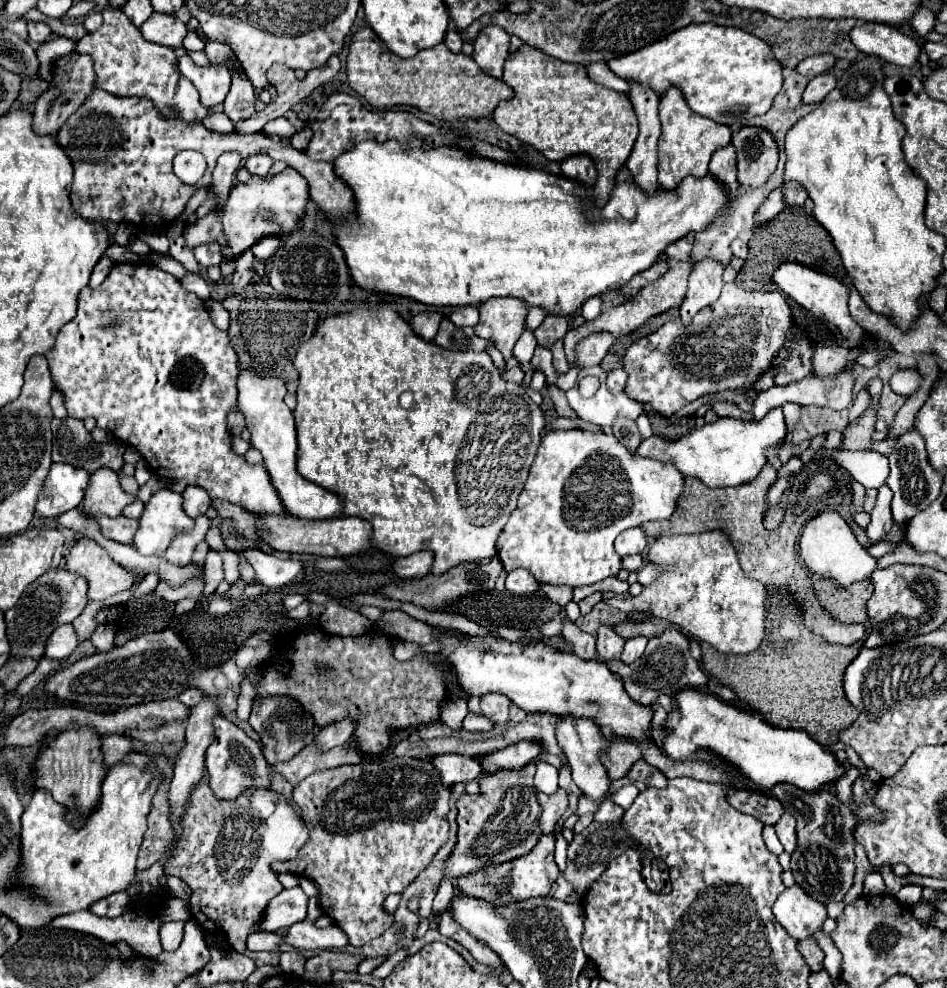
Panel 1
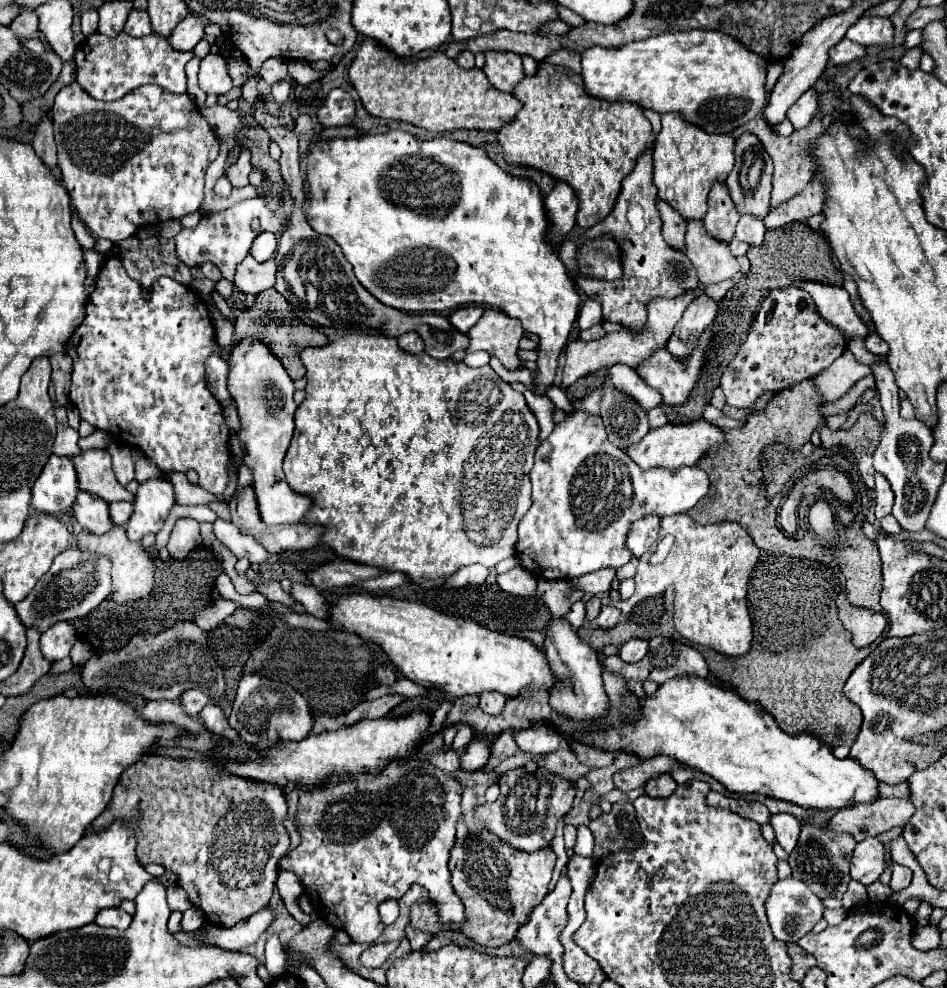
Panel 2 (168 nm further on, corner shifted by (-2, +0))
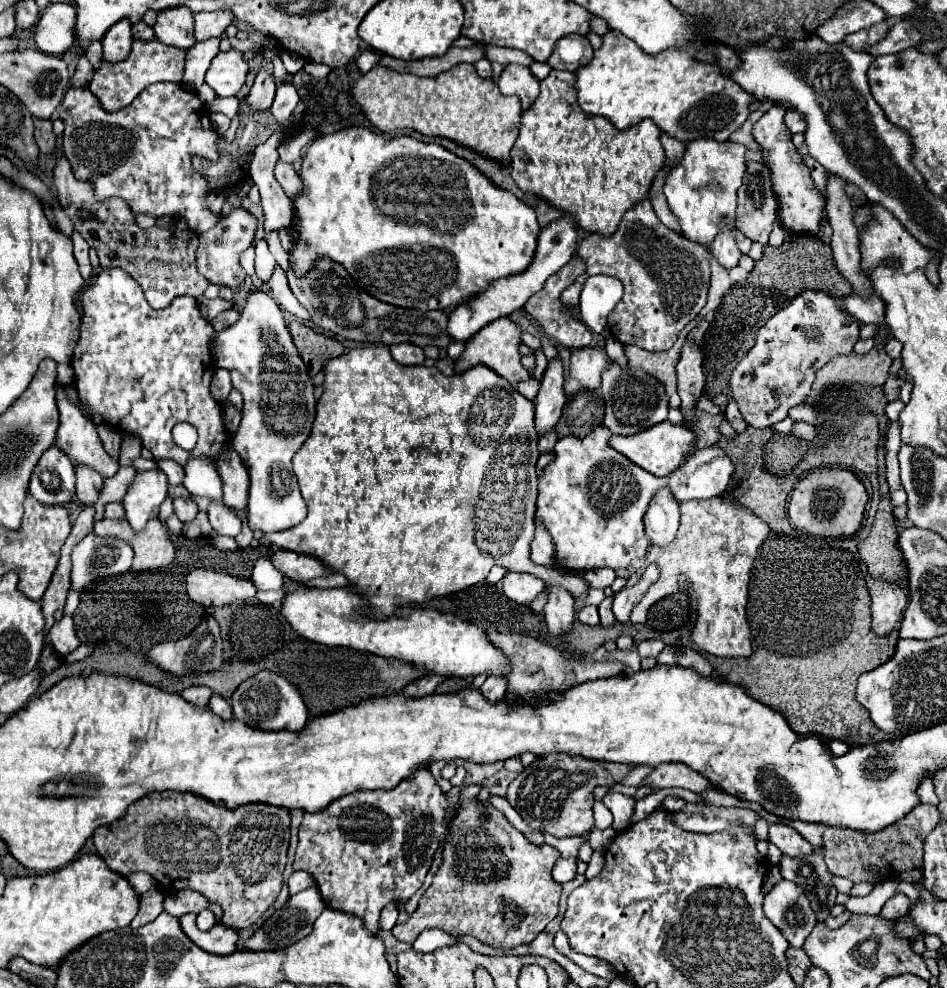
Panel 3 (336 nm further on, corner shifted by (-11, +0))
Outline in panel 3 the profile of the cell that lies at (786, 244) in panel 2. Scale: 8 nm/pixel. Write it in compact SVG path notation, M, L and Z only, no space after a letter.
M793 236L787 238L779 248L767 244L763 248L763 258L755 262L753 272L745 282L733 286L721 300L715 316L705 332L703 340L703 370L707 378L707 390L711 394L731 396L729 378L739 360L747 356L747 352L755 344L757 330L779 310L785 308L799 292L805 290L821 290L833 298L845 298L853 294L851 284L841 276L835 266L831 246L821 242L815 236Z

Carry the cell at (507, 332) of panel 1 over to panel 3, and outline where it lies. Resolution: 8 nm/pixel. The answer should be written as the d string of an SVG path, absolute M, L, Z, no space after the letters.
M499 318L491 324L487 324L473 340L469 340L465 344L463 354L459 356L459 360L455 360L455 372L461 374L471 366L483 364L483 366L491 368L493 372L497 372L499 376L503 376L505 380L509 380L511 384L517 384L521 380L529 380L529 372L521 366L519 342L521 342L521 328L517 324L513 324L509 318Z

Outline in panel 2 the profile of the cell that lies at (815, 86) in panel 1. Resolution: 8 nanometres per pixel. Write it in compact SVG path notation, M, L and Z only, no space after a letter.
M814 88L806 90L798 102L788 110L786 118L794 124L794 128L804 128L816 114L818 110L818 92Z

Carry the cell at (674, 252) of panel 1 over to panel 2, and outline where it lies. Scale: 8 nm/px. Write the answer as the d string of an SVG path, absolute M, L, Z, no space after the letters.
M662 200L658 202L658 210L660 210L660 216L662 216L662 236L664 236L666 244L680 250L680 252L686 252L686 246L684 246L686 244L684 242L686 220Z

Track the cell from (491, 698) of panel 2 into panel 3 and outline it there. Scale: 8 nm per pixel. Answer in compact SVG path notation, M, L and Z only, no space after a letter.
M489 676L483 686L481 686L481 692L487 700L491 702L499 702L505 692L507 692L507 678L505 676Z

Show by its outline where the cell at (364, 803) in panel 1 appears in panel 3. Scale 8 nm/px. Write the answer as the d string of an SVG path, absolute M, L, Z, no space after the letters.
M419 768L393 790L355 792L337 798L321 812L305 812L299 826L299 846L293 870L307 870L317 880L319 892L329 908L359 916L363 924L377 934L383 906L395 900L407 902L422 886L433 854L439 848L439 840L449 830L451 814L453 808L447 804L445 794L431 772L427 768Z

